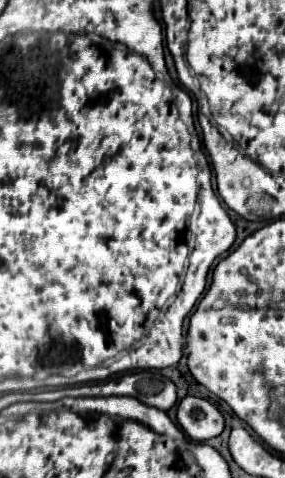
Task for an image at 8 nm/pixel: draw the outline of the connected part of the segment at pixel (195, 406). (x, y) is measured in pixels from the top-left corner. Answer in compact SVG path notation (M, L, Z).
M191 395L179 401L177 421L193 441L207 441L211 437L217 437L225 427L223 415L215 405L211 405L207 399Z

